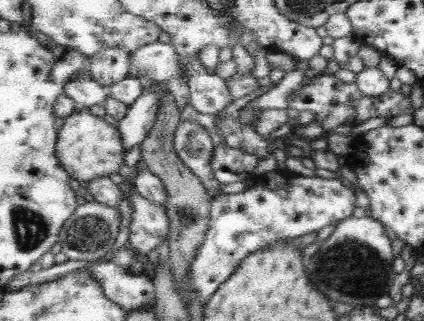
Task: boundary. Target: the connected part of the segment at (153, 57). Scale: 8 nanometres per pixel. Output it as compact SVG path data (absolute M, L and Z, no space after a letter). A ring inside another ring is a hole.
M152 42L132 55L131 76L137 76L147 87L151 82L166 82L179 108L190 105L190 86L182 77L180 56L170 43Z

